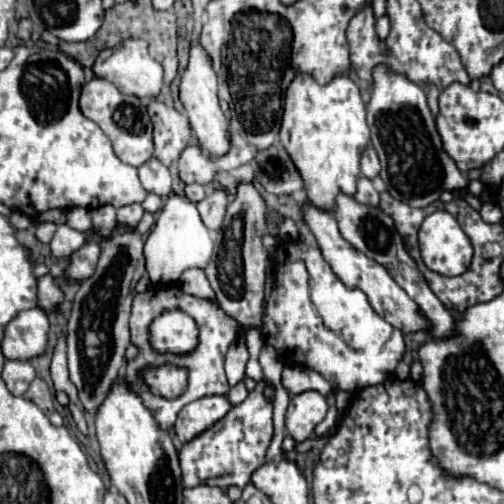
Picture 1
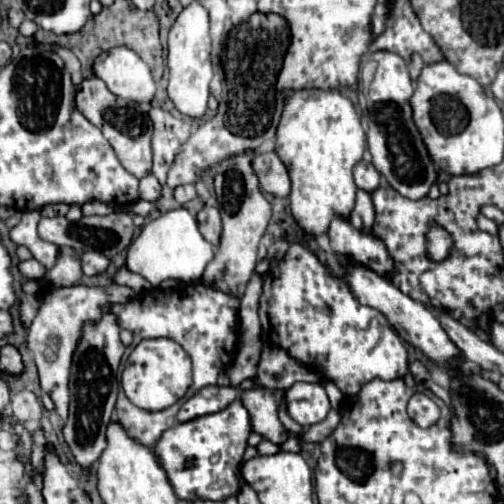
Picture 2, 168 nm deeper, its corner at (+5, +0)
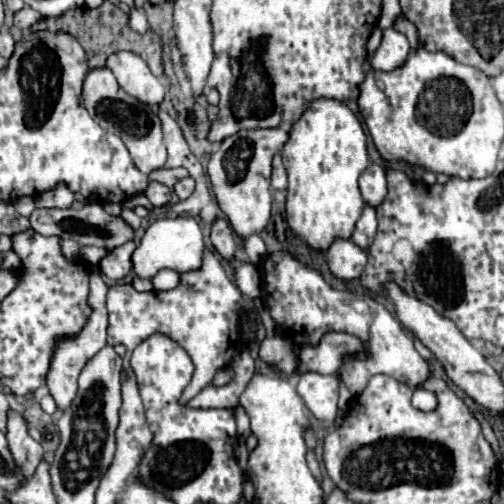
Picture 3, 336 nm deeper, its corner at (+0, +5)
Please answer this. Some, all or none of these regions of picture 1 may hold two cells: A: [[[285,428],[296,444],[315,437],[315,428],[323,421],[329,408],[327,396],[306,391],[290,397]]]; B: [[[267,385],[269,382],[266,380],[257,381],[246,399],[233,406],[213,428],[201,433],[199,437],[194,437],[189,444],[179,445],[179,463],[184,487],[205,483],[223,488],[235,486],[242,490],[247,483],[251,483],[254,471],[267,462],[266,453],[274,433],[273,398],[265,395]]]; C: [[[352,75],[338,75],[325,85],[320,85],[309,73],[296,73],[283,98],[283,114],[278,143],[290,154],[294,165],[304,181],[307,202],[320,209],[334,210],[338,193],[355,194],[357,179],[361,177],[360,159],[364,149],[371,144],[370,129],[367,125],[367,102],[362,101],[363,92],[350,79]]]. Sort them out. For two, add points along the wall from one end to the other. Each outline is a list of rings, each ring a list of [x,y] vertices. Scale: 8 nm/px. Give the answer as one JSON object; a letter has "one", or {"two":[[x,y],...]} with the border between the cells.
{"A":"one","B":"one","C":"one"}

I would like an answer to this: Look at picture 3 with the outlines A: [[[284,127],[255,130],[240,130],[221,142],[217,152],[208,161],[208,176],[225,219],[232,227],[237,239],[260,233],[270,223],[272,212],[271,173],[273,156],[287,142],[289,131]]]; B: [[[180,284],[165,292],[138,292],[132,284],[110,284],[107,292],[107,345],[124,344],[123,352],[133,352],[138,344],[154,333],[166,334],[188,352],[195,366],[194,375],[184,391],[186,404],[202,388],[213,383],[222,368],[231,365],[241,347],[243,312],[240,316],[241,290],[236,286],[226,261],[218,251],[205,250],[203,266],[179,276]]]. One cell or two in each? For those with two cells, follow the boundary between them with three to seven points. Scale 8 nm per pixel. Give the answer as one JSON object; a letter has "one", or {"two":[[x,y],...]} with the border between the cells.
{"A":"one","B":"one"}

